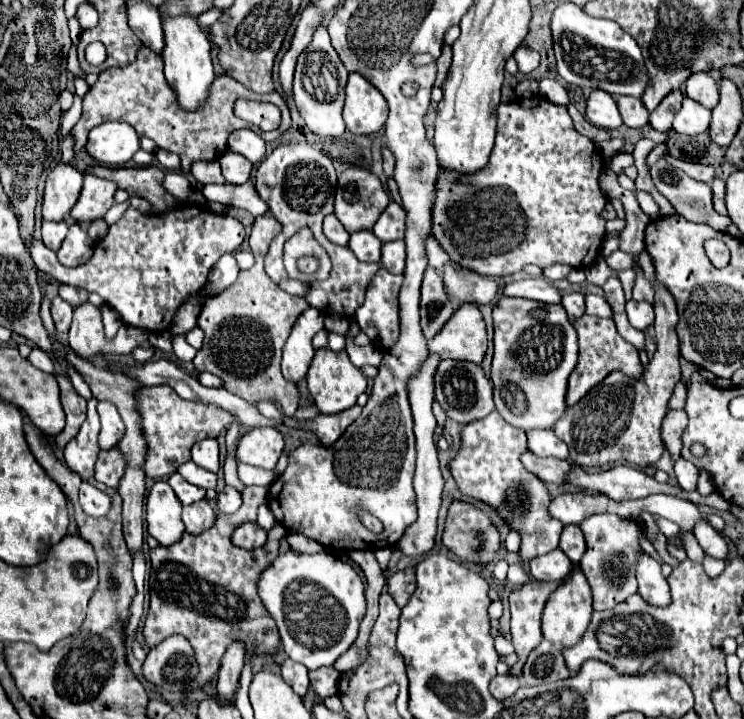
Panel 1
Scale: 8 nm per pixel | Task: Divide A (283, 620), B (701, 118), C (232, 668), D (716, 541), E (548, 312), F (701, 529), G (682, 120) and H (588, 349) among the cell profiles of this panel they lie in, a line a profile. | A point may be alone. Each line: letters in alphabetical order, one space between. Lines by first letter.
A
B G
C
D F
E
H

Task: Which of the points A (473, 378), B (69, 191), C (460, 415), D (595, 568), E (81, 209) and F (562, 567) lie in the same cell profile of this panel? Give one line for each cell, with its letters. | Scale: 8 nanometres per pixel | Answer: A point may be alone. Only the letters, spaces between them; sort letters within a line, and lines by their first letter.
A C
B
D
E
F

